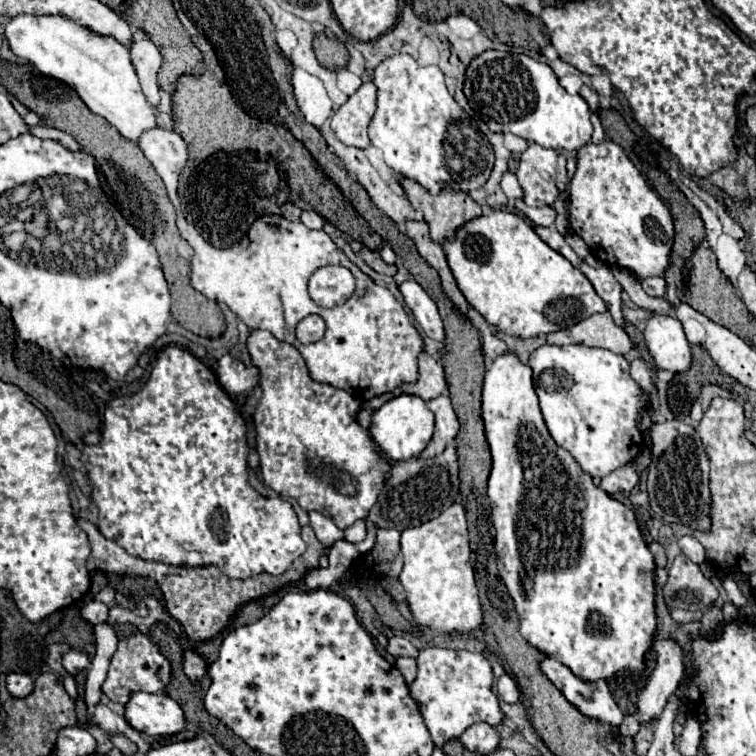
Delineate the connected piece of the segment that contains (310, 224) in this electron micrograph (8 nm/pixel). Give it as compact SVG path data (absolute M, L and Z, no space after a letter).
M302 211L300 221L302 221L308 229L322 229L322 227L324 227L324 219L322 219L316 211Z

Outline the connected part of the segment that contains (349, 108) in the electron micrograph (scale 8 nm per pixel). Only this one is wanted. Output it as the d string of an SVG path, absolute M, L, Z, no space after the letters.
M362 83L362 87L334 113L332 131L344 145L360 149L370 145L368 123L376 113L376 91L374 83Z

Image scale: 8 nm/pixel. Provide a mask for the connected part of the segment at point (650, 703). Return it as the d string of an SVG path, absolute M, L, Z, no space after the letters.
M666 637L666 639L658 641L658 643L654 645L654 649L656 649L656 667L654 667L654 671L652 671L652 675L650 675L646 687L644 687L642 691L638 691L638 697L636 697L636 699L638 699L638 711L622 721L622 725L620 725L620 733L622 733L622 735L636 735L642 725L654 723L654 721L658 719L658 715L662 713L662 709L664 709L668 697L678 689L680 679L682 679L682 675L684 675L682 649L678 647L678 643L676 643L674 639Z

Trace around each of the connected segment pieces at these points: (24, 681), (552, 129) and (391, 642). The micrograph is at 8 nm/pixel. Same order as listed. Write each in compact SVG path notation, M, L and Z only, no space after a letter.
M10 673L8 679L8 693L12 697L26 697L32 693L34 689L34 681L28 677L28 675L18 675L18 673Z
M488 49L488 51L476 55L466 67L464 95L466 95L468 103L472 99L472 109L480 115L480 119L488 125L488 129L492 133L512 133L512 135L524 137L526 141L532 139L534 143L548 147L548 149L580 149L592 137L588 103L580 95L570 95L558 83L550 65L546 65L538 59L532 59L528 55L496 51L496 49Z
M396 635L388 639L386 651L388 651L390 655L394 655L394 657L400 657L400 653L410 655L410 657L416 657L416 655L418 655L418 649L416 649L408 639L404 639L404 637L396 637Z

